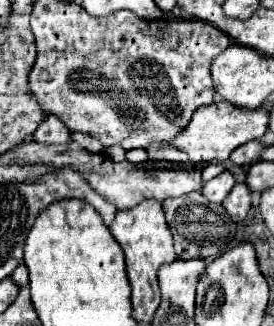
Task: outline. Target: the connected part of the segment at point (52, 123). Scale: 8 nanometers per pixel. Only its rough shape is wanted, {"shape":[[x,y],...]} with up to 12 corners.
{"shape":[[47,117],[33,133],[37,143],[69,143],[71,131],[59,117]]}

